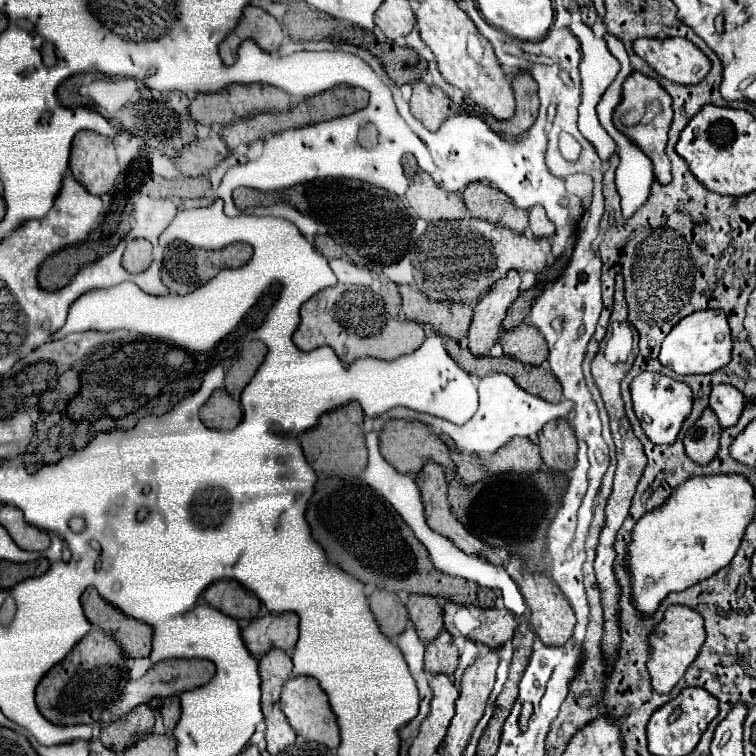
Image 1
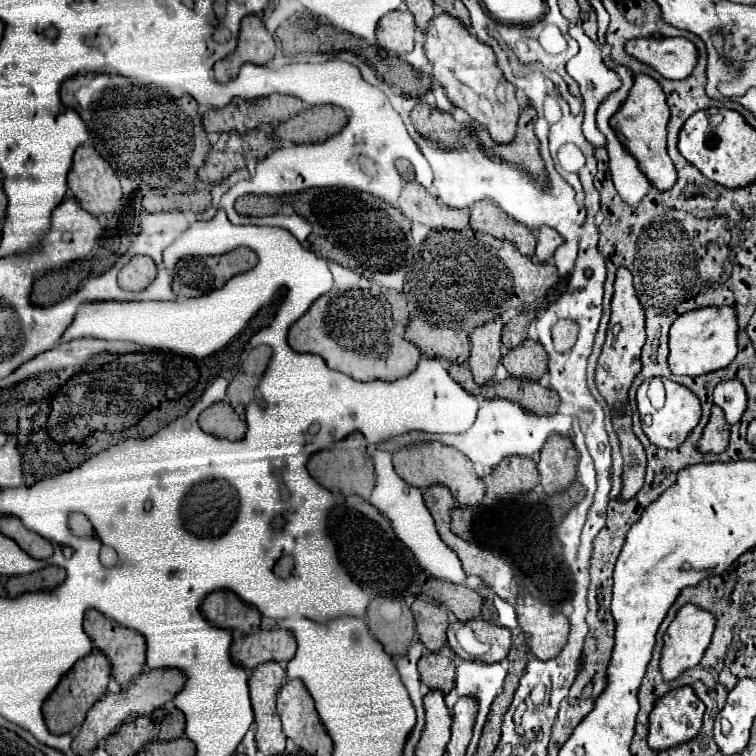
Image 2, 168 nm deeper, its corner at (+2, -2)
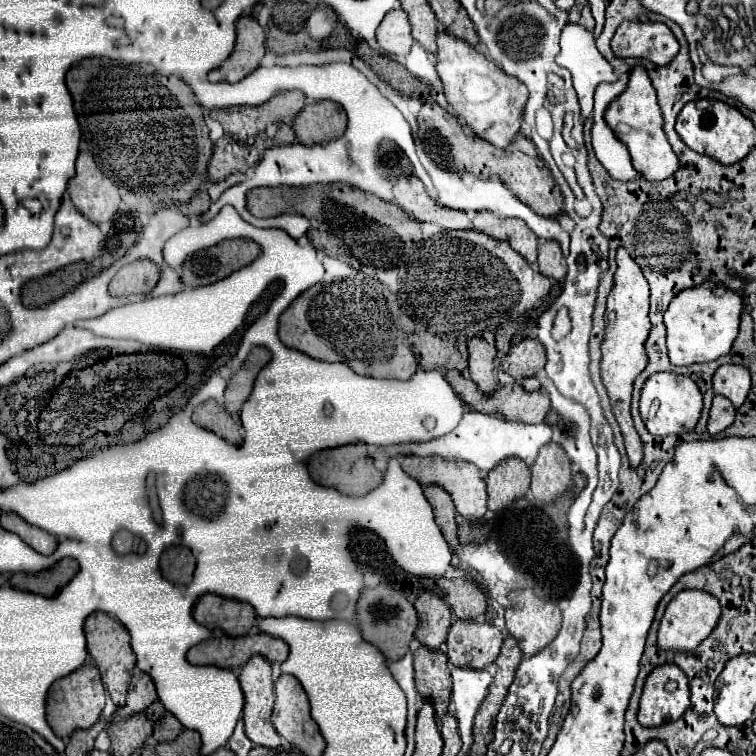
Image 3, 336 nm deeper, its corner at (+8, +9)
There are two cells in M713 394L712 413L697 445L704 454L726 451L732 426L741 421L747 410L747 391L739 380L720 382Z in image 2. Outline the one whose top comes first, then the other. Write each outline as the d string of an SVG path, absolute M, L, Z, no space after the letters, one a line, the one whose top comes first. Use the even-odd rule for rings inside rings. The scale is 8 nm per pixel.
M726 380L714 388L713 403L721 407L724 419L733 426L747 410L747 391L739 380Z
M714 404L704 427L698 449L704 454L720 454L728 448L732 426L726 423L721 407Z

